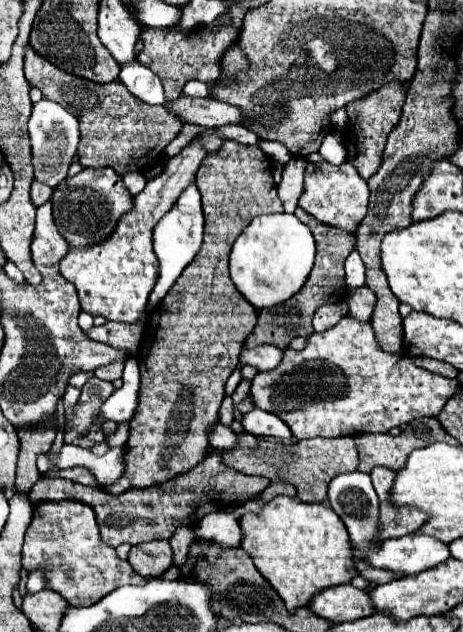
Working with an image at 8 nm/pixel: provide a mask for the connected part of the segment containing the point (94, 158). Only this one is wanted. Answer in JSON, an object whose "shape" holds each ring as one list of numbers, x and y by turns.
{"shape":[[26,48,24,56,26,80,40,88,44,98,62,104,68,112,78,116,80,122,80,142,78,142,78,162,84,168,114,168,118,176,140,170,146,174,162,158,164,148,180,134,182,122,168,112,166,106,148,106,132,96,122,82,94,84,86,78,66,74,54,64,38,56,32,48]]}

